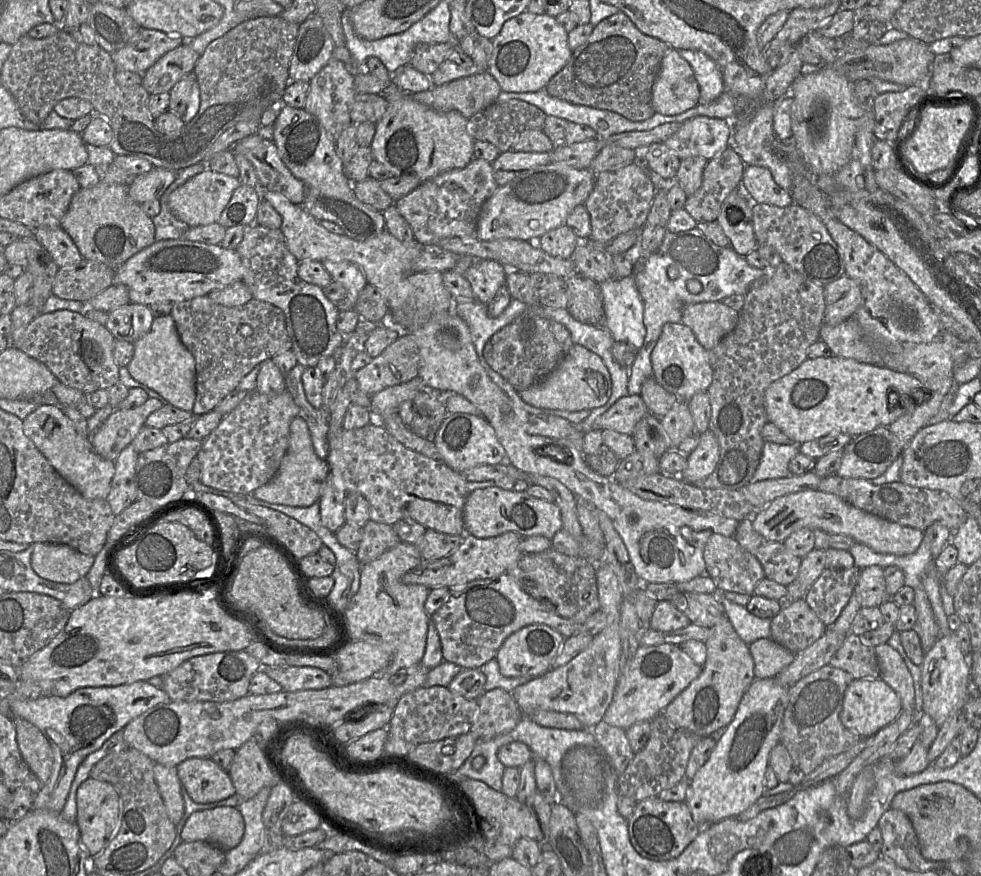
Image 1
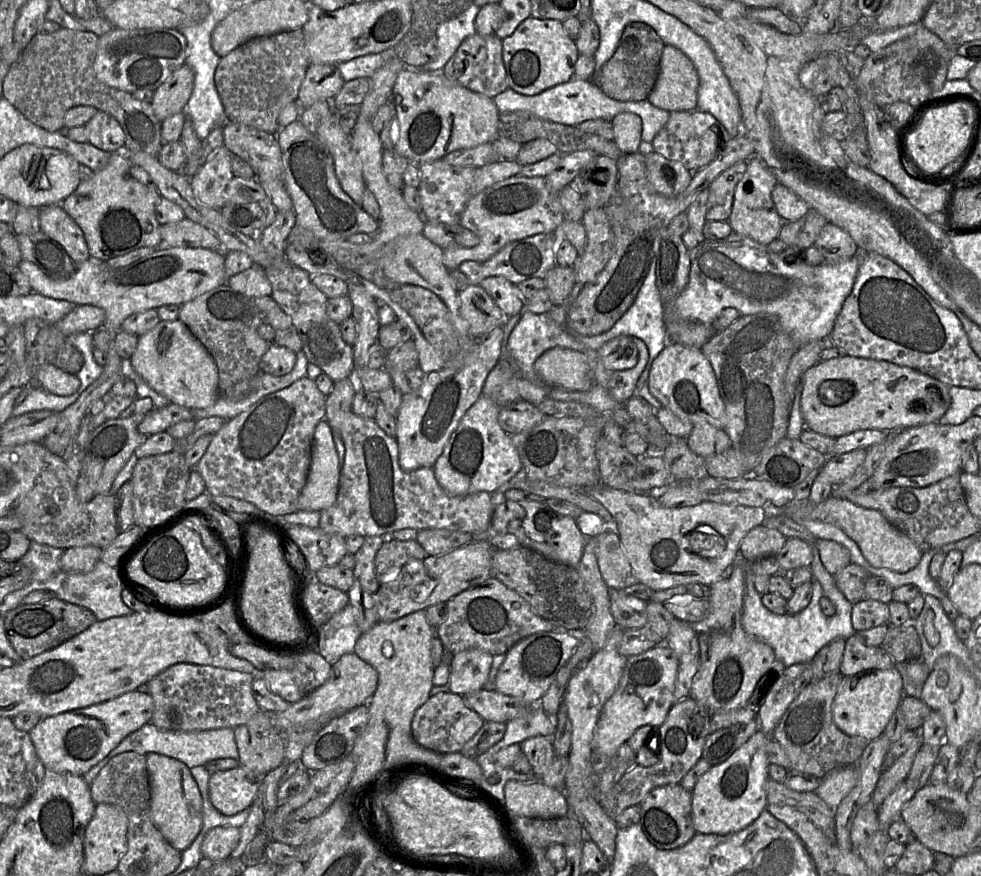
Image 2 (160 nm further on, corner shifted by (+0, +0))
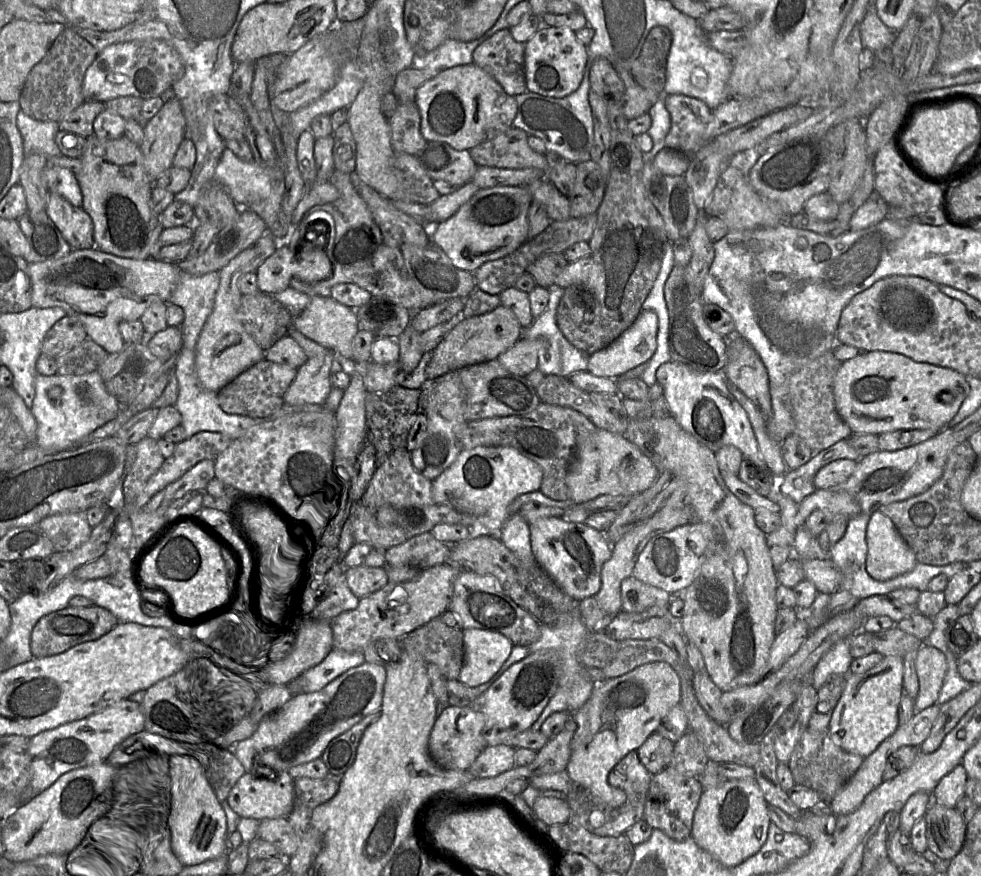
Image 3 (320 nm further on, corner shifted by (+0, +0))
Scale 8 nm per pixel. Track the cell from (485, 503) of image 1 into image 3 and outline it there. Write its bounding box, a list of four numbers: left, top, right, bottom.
[529,517,612,601]

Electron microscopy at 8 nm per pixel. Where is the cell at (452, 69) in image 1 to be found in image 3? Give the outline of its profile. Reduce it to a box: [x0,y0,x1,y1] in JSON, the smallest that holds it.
[473,28,527,96]

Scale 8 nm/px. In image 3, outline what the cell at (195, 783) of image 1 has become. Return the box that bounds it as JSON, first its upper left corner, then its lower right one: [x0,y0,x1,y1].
[227,771,294,821]

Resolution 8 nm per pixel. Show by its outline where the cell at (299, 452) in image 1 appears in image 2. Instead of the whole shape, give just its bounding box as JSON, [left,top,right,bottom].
[298,420,340,511]

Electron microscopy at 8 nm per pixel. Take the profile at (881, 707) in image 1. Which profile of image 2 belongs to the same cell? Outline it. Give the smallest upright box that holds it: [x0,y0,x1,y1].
[833,664,903,742]

